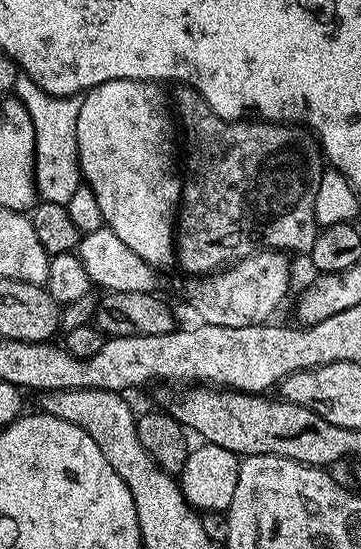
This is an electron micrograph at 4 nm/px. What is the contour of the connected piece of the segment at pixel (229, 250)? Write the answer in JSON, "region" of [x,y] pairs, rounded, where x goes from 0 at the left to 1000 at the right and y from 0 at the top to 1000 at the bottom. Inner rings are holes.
{"region":[[[499,155],[485,164],[482,209],[493,219],[496,230],[501,233],[510,230],[510,250],[504,242],[504,253],[507,259],[510,253],[521,259],[521,282],[532,288],[521,297],[521,306],[510,304],[504,311],[507,341],[499,352],[493,390],[485,395],[485,477],[490,481],[499,477],[501,490],[521,499],[521,505],[551,505],[584,501],[587,495],[629,488],[657,474],[676,472],[687,464],[701,464],[712,457],[784,461],[806,461],[803,457],[861,459],[881,426],[881,408],[870,395],[870,359],[881,359],[886,321],[903,310],[900,299],[892,295],[892,277],[878,255],[850,237],[834,235],[820,228],[767,228],[740,220],[687,224],[690,220],[634,220],[618,217],[587,204],[582,191],[571,191],[562,177],[532,158]]]}

